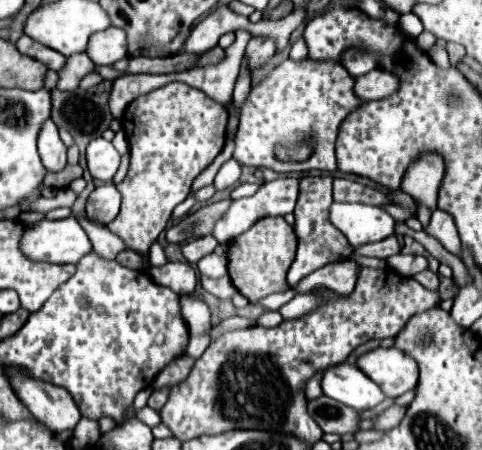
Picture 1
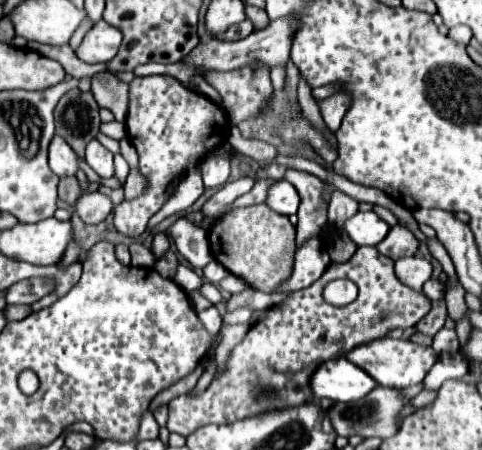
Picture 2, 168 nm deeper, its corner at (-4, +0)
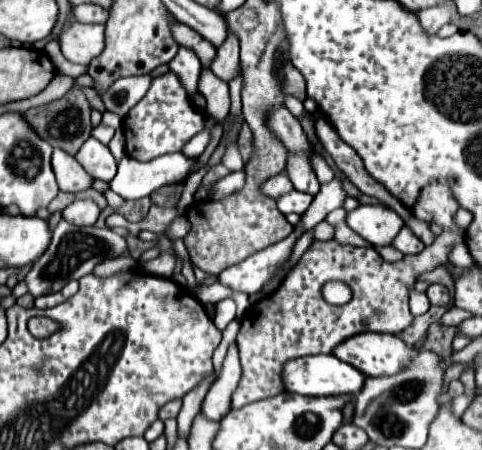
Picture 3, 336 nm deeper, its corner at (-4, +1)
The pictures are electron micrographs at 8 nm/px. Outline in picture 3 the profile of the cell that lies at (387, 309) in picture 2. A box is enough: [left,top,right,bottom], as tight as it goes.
[230,232,464,410]

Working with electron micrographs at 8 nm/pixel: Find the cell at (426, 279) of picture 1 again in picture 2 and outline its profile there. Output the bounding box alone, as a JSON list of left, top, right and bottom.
[424,279,446,301]

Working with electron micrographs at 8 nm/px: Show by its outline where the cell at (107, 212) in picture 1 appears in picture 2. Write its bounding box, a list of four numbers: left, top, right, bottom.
[74,191,112,225]

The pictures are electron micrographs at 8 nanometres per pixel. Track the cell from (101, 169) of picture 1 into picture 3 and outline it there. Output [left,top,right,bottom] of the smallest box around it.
[76,138,116,182]

